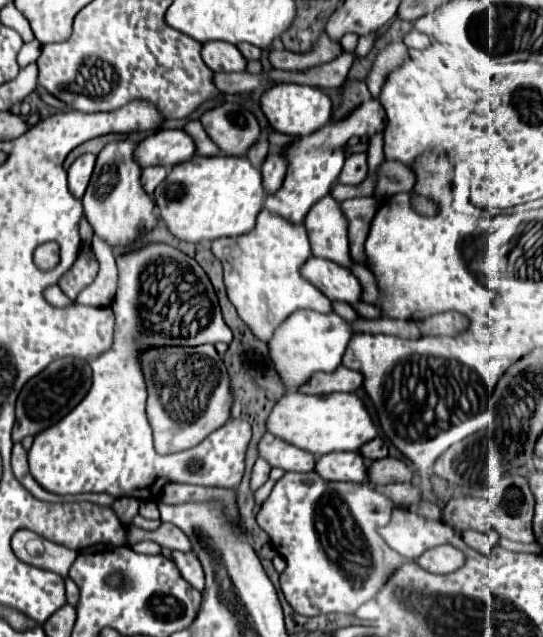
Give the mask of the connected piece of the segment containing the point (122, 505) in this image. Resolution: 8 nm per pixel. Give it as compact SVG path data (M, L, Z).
M125 496L125 498L117 498L111 508L117 512L117 516L119 516L119 520L121 520L123 524L129 524L131 518L133 518L133 516L137 514L137 510L139 510L139 502L137 502L137 498Z

